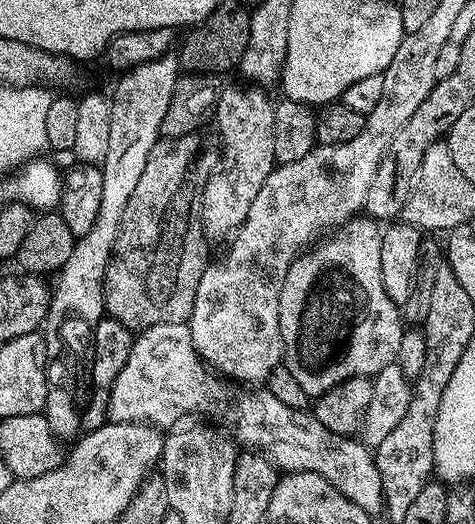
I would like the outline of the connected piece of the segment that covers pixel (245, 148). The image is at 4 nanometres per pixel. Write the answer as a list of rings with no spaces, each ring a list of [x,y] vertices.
[[[250,85],[242,86],[246,87],[223,86],[214,107],[220,154],[214,172],[210,174],[202,190],[202,230],[210,241],[225,240],[233,236],[244,217],[248,217],[248,209],[252,206],[252,201],[256,201],[260,185],[264,185],[276,166],[275,104],[270,103],[266,96],[269,94],[265,90],[255,89]]]

